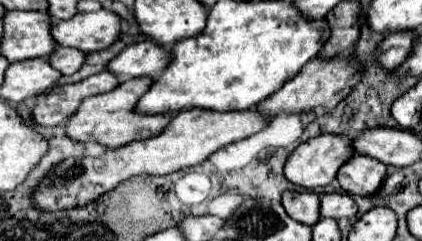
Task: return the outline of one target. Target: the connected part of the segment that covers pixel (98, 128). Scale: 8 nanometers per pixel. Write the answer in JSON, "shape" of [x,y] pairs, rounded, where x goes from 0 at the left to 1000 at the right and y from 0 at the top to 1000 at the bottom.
{"shape":[[[358,320],[301,328],[301,336],[287,336],[268,378],[239,386],[235,402],[201,411],[192,427],[192,444],[168,477],[164,519],[159,519],[159,560],[192,593],[225,585],[225,593],[254,602],[263,618],[287,610],[306,585],[367,568],[372,552],[382,552],[382,535],[391,535],[391,519],[400,519],[400,502],[410,502],[410,477],[377,469],[377,477],[344,485],[334,469],[315,469],[315,436],[325,436],[325,402],[334,402],[334,386],[344,386],[344,369],[353,369],[353,353],[363,353]]]}

